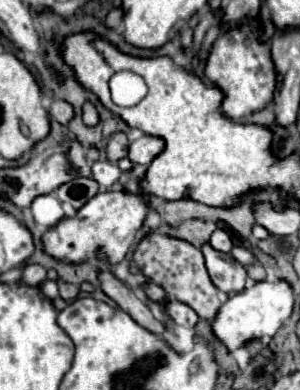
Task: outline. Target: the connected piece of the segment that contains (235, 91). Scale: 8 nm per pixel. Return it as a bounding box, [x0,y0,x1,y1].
[206,25,278,119]

